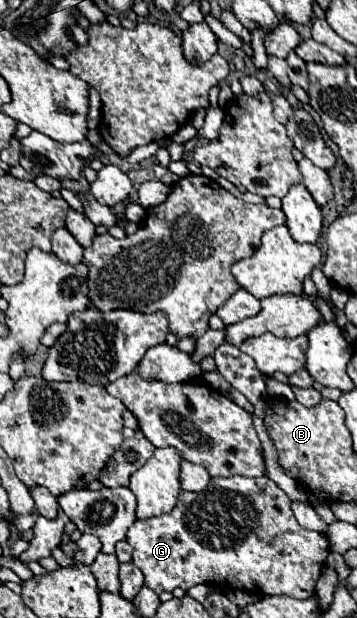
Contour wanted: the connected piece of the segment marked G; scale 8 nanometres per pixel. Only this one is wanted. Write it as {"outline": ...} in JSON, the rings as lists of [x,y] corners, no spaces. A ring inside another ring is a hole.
{"outline":[[[267,476],[211,478],[203,492],[181,492],[177,506],[171,512],[147,520],[137,520],[129,528],[127,542],[133,548],[133,564],[139,566],[145,576],[145,586],[157,594],[163,590],[189,590],[197,584],[219,586],[225,582],[231,588],[269,596],[309,598],[321,576],[321,566],[325,566],[329,554],[327,536],[301,528],[291,512],[287,494]]]}

